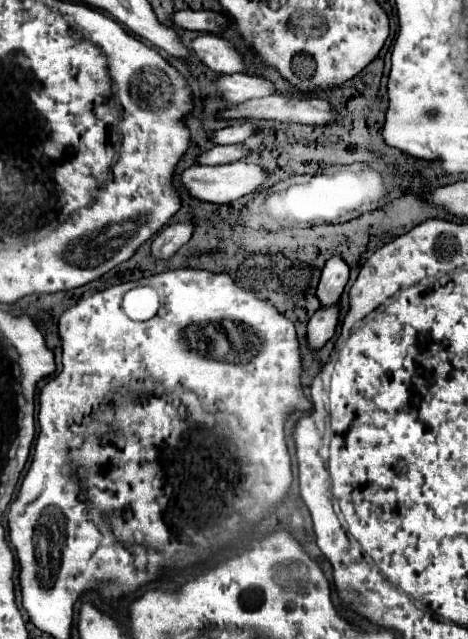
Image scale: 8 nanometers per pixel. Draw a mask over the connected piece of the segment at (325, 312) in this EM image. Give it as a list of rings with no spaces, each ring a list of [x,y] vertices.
[[[330,305],[330,307],[320,307],[308,321],[308,345],[312,351],[318,351],[326,345],[326,341],[334,335],[336,323],[338,323],[338,311],[340,305]]]

